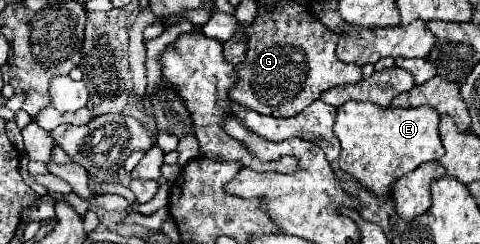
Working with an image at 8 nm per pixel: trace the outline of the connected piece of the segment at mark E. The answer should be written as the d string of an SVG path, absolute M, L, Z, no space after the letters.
M345 102L337 108L337 118L333 126L335 136L341 142L341 156L339 166L341 170L353 174L361 186L367 186L379 196L387 196L391 192L393 182L421 166L429 160L439 160L443 156L443 144L439 138L439 114L431 106L419 106L419 108L381 108L371 102Z

